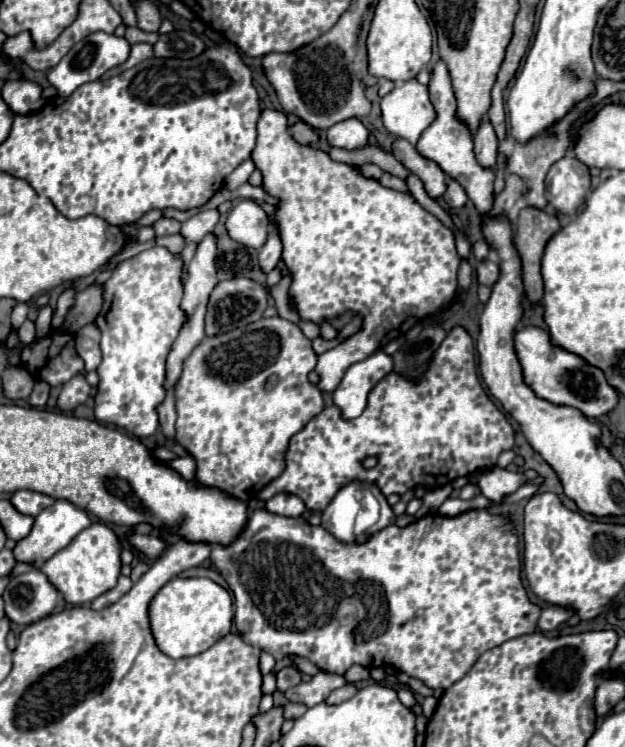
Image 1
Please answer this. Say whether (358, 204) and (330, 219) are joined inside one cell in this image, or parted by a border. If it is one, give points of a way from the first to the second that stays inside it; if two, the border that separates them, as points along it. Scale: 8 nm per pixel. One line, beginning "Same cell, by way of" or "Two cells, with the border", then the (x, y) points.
Same cell, by way of (337, 224), (330, 220)

